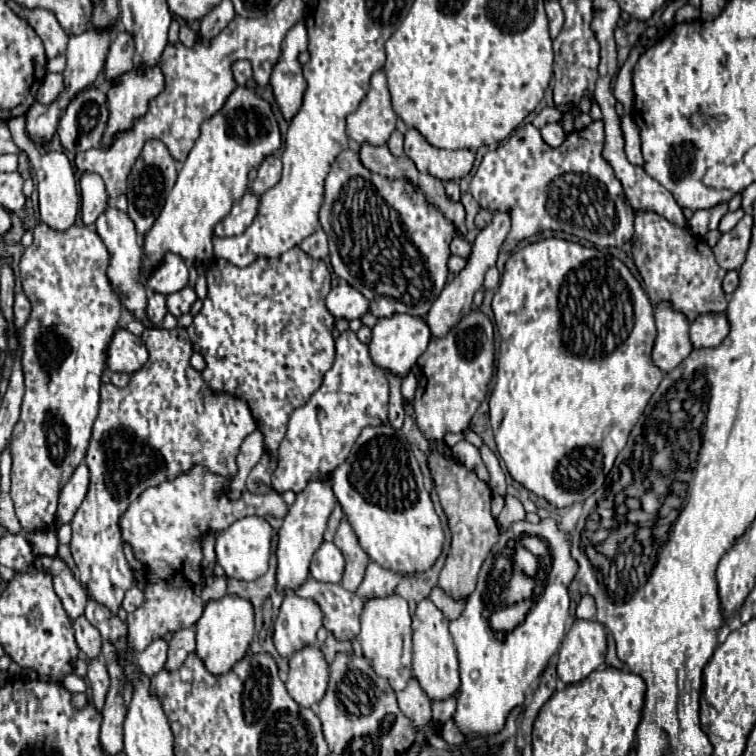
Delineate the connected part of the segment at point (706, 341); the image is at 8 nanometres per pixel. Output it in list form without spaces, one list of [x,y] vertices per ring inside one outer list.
[[[725,313],[701,315],[691,323],[691,343],[699,347],[717,347],[729,335],[729,323]]]

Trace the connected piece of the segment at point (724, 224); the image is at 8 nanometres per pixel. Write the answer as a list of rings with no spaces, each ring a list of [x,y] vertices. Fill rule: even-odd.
[[[739,209],[739,211],[735,211],[735,213],[727,213],[723,219],[721,219],[721,223],[719,223],[718,229],[721,233],[729,232],[739,221],[741,221],[741,217],[743,217],[745,213]]]

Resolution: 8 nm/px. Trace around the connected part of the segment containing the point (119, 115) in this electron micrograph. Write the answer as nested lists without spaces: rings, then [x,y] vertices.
[[[145,69],[145,75],[137,75],[135,71],[125,73],[119,79],[119,85],[107,91],[111,115],[101,145],[109,145],[113,133],[129,129],[129,125],[145,113],[147,103],[163,91],[163,83],[165,79],[161,69]]]

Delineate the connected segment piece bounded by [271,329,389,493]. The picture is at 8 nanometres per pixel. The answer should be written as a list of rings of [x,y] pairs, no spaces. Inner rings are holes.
[[[349,329],[335,339],[335,361],[325,373],[321,387],[311,399],[293,411],[289,429],[279,445],[279,463],[271,477],[277,493],[301,493],[309,481],[329,479],[331,473],[347,459],[363,427],[387,425],[389,381],[369,357],[369,347]]]

